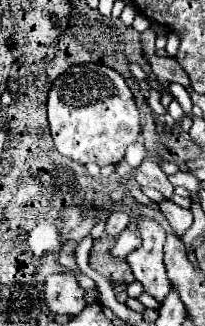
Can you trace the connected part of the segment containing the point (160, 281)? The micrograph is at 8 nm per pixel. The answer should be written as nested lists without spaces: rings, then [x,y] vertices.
[[[137,218],[143,244],[141,248],[133,250],[127,256],[127,262],[133,270],[135,280],[139,280],[147,294],[155,300],[163,302],[171,284],[167,280],[165,264],[163,264],[163,244],[165,244],[165,230],[157,222],[149,218]]]

